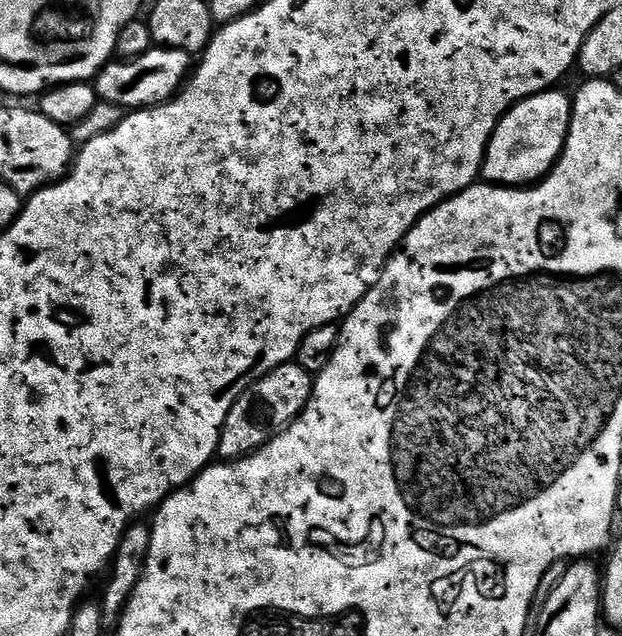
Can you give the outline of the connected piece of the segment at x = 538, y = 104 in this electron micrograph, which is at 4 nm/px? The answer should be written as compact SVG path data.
M552 88L534 94L525 101L516 102L504 114L487 143L487 155L480 170L484 183L523 188L538 183L550 173L563 153L571 127L572 99L569 100L565 93L558 90Z

